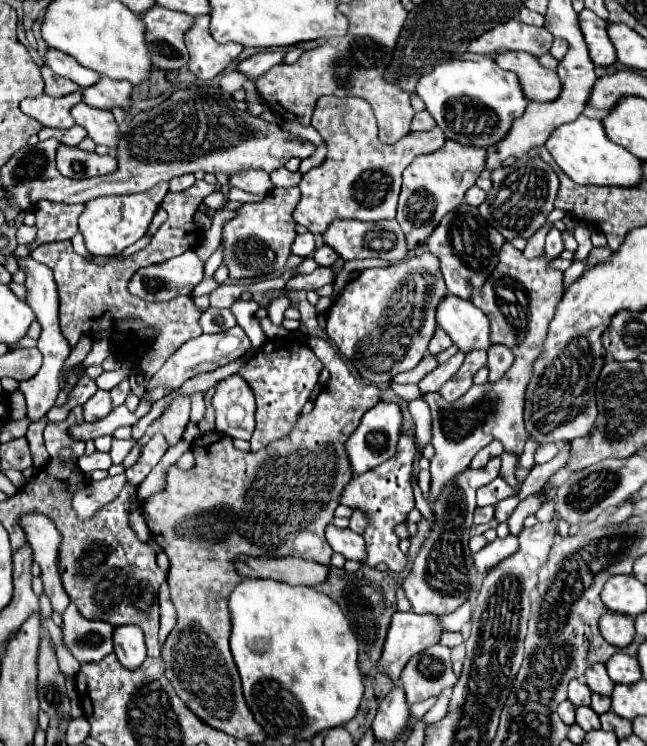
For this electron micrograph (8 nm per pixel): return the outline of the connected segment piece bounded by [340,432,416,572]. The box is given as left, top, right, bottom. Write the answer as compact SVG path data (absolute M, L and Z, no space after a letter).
M402 432L394 458L390 458L382 466L368 470L366 474L354 476L344 486L344 492L340 496L340 504L364 510L370 520L370 526L364 532L364 540L366 540L366 564L372 568L384 562L392 572L402 572L406 566L406 554L398 548L398 536L394 534L394 526L400 522L406 522L408 512L414 508L414 496L412 496L412 484L410 484L414 456L416 456L414 438Z

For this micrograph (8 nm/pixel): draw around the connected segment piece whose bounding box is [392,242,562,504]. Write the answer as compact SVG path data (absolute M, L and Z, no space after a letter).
M504 244L500 250L500 262L490 274L490 278L484 282L484 286L476 288L470 296L470 302L474 302L476 308L480 308L488 320L490 320L490 340L494 344L508 346L516 360L508 374L496 384L486 382L484 386L472 386L466 396L458 398L454 404L448 404L438 392L422 394L416 384L394 384L392 390L396 396L404 400L416 400L424 398L432 412L432 446L436 448L434 458L430 460L430 504L436 502L440 492L448 482L456 478L456 474L462 474L462 470L468 468L470 460L476 456L480 448L484 448L492 440L500 440L504 444L504 450L522 454L524 444L528 440L528 432L524 428L524 396L528 382L534 372L534 362L544 350L544 338L548 334L550 320L554 318L556 304L562 300L562 272L560 270L548 270L548 260L528 260L520 250L516 250L512 244Z

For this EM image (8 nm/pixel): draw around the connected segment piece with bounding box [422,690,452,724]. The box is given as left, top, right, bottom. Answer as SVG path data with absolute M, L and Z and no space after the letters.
M444 690L444 692L438 696L438 702L436 702L436 704L434 704L434 706L432 706L432 708L430 708L426 714L424 714L424 718L422 718L422 720L424 720L424 724L432 724L432 722L440 720L440 718L446 714L446 708L448 708L450 694L452 694L450 690L448 690L448 692Z

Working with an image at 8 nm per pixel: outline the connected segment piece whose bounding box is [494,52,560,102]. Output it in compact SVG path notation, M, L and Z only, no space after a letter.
M500 52L494 58L504 70L512 70L520 78L522 92L528 100L548 102L558 98L560 80L554 70L538 64L538 60L528 52Z

